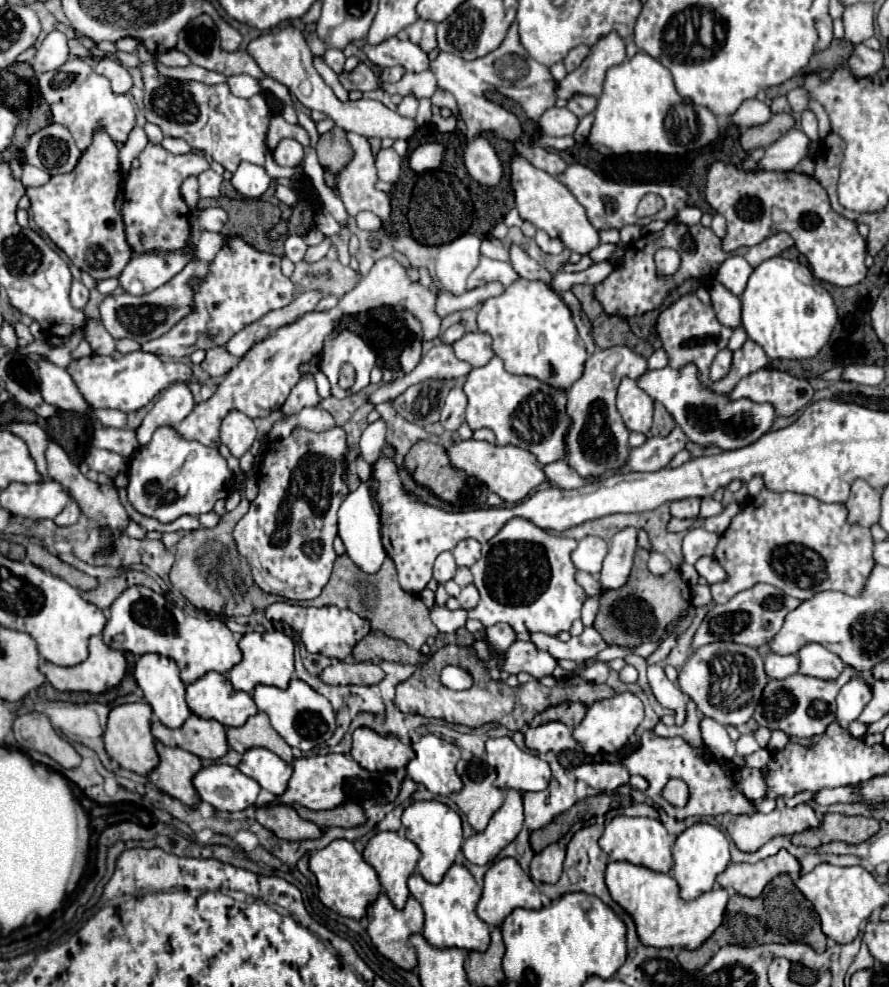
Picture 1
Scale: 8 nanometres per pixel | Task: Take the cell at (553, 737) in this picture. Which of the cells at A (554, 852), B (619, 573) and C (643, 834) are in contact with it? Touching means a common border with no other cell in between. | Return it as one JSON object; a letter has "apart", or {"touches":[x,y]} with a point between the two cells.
{"A":"apart","B":"apart","C":"apart"}

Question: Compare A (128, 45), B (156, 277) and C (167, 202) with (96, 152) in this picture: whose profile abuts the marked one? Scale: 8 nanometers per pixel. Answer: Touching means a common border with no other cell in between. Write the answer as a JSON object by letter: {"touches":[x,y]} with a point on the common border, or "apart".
{"A":"apart","B":{"touches":[125,266]},"C":{"touches":[124,232]}}

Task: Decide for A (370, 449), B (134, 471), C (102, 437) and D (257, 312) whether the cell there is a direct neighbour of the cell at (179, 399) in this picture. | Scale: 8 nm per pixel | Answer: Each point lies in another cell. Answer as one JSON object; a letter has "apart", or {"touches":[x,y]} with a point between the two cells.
{"A":"apart","B":{"touches":[155,430]},"C":{"touches":[136,437]},"D":"apart"}

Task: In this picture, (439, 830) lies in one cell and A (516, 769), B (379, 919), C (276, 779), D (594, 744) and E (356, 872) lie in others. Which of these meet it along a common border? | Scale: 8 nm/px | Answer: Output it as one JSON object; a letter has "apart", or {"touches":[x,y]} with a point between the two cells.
{"A":"apart","B":"apart","C":"apart","D":"apart","E":"apart"}

